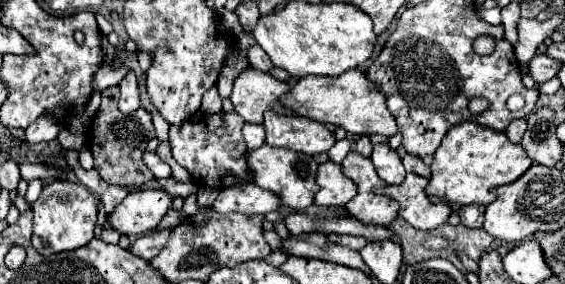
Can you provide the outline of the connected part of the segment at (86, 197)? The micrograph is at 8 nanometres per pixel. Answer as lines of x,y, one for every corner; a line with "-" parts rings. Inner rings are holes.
53,181
45,185
39,199
33,203
33,237
31,245
41,255
53,255
61,251
73,251
87,245
93,239
93,229
97,225
97,205
95,195
85,187
69,181

